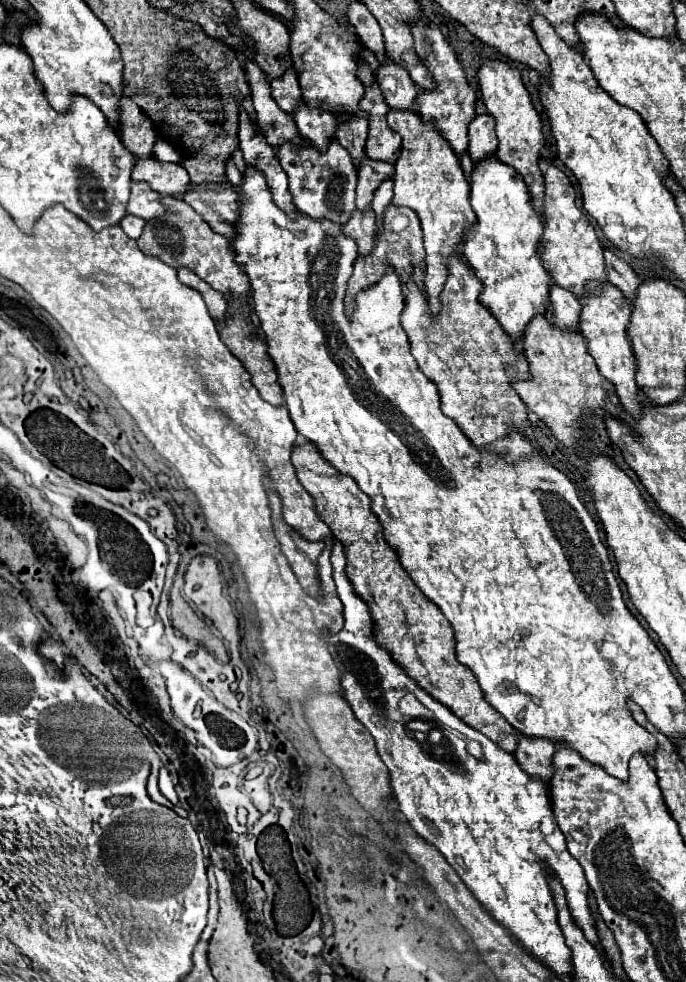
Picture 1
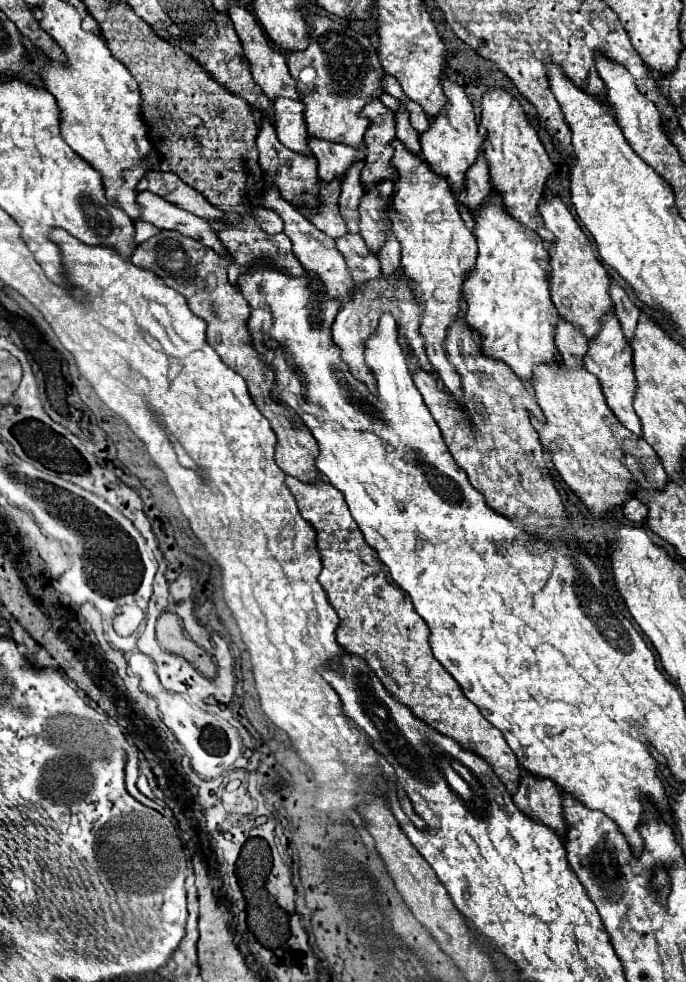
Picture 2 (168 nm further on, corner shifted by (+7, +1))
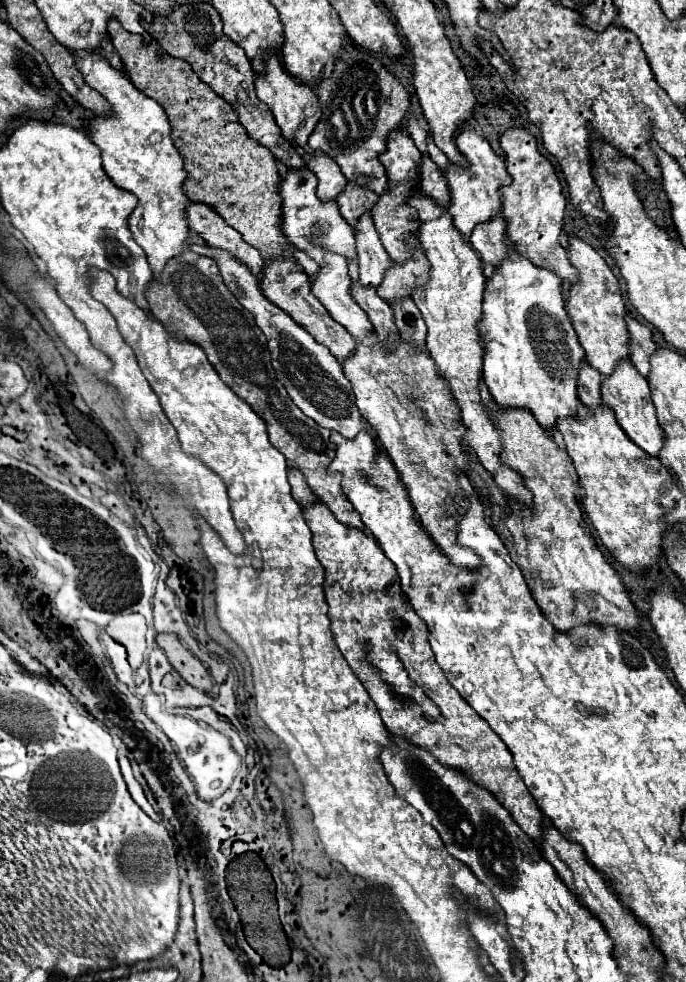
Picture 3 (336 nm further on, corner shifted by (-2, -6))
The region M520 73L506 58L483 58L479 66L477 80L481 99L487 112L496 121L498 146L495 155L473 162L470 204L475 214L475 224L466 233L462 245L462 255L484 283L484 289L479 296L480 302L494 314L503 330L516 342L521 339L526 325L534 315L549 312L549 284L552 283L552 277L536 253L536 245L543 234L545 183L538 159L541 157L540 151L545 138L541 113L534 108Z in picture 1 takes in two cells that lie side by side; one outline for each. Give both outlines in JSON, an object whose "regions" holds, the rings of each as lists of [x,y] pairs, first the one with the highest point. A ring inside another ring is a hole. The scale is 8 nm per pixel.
{"regions":[[[[483,58],[479,66],[477,80],[483,104],[496,121],[495,130],[498,140],[496,158],[503,164],[514,168],[522,176],[531,195],[532,207],[540,217],[543,217],[545,183],[538,164],[545,140],[542,131],[543,125],[541,113],[534,108],[520,73],[520,70],[509,64],[506,58]]],[[[496,155],[473,163],[470,204],[475,214],[475,224],[464,237],[462,255],[484,283],[484,289],[479,296],[480,302],[494,314],[510,338],[518,342],[530,319],[538,313],[547,313],[550,310],[549,284],[552,283],[552,277],[536,253],[536,245],[543,234],[543,219],[532,207],[528,186],[518,171],[500,162]]]]}

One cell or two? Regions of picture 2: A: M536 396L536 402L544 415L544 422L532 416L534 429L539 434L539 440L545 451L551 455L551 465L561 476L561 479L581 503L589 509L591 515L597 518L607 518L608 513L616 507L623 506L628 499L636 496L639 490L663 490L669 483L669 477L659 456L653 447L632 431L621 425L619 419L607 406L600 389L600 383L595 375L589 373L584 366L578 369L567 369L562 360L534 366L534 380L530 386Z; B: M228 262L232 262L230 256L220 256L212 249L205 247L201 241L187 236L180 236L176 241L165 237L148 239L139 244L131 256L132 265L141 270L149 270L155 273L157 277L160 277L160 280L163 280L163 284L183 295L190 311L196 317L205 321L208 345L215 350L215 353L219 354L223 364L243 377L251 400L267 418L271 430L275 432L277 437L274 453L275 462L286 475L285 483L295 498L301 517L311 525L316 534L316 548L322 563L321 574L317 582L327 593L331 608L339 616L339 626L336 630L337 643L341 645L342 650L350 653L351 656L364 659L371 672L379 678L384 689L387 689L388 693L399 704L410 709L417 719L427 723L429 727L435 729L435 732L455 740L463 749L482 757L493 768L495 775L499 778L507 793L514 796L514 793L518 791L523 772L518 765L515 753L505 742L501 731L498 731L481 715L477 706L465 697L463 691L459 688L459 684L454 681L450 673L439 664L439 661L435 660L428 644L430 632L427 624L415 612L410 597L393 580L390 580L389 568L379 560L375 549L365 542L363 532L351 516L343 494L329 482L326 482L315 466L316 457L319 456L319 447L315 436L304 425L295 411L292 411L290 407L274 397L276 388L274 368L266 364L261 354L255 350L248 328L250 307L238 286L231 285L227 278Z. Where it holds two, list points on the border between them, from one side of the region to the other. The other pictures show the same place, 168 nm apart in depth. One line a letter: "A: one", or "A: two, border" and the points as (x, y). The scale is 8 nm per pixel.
A: one
B: two, border (286, 476), (291, 474), (309, 483), (319, 480), (322, 476)

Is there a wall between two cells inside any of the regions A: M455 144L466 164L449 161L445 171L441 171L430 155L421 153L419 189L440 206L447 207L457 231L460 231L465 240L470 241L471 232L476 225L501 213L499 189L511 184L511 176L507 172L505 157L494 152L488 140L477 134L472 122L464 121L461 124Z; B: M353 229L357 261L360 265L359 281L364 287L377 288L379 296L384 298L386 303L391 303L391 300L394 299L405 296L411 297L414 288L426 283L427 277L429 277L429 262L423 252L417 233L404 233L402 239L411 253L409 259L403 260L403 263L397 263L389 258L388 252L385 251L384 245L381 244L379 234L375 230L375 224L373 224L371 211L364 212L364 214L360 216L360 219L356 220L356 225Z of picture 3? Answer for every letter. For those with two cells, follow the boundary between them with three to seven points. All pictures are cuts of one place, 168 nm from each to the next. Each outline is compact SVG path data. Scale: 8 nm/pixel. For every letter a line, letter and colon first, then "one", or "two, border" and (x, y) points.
A: two, border (443, 171), (450, 197), (448, 207)
B: two, border (391, 260), (383, 273), (377, 289)

